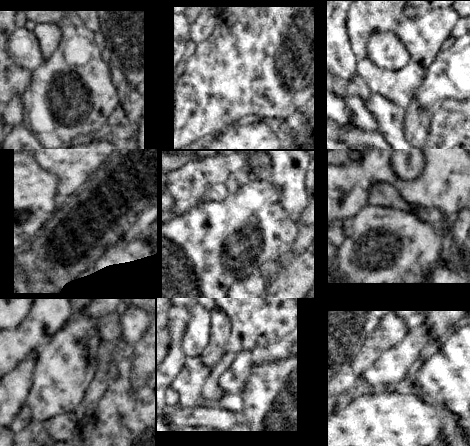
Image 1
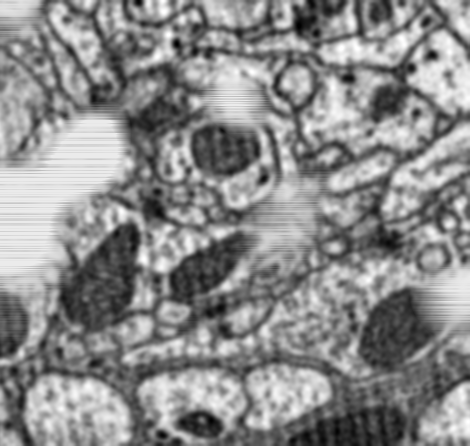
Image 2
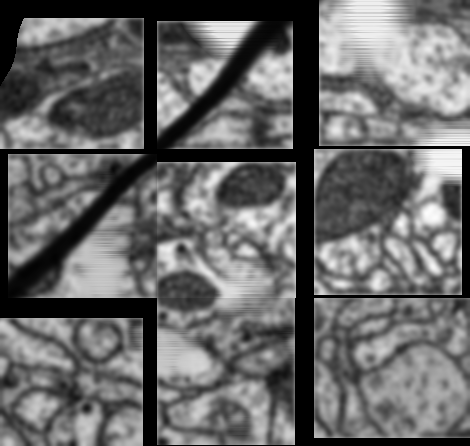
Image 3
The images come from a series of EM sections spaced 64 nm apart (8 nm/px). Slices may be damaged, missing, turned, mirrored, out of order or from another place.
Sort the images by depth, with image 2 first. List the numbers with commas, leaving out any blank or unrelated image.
2, 3, 1

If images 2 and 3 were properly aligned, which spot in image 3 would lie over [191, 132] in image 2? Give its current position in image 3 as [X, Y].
[214, 310]

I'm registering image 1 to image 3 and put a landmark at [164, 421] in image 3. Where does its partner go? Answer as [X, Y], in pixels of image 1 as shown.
[446, 8]

